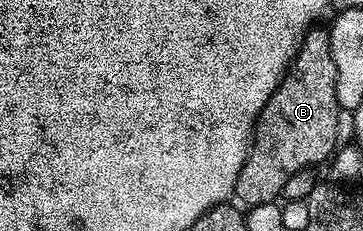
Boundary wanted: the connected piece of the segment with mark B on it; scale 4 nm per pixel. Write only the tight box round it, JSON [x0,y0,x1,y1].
[235,28,343,207]

